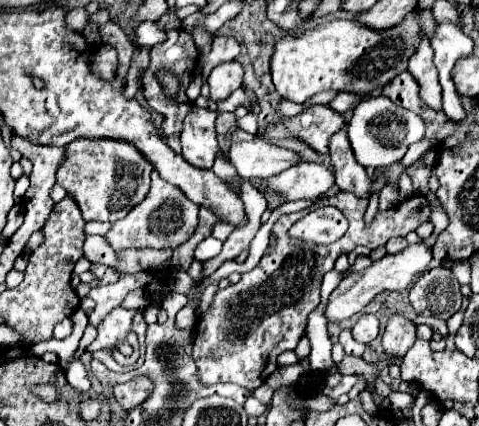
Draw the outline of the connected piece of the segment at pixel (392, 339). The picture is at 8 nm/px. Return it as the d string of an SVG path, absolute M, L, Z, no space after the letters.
M392 313L384 329L384 335L382 335L384 351L390 355L402 357L406 349L414 345L414 341L416 341L416 325L402 313Z

